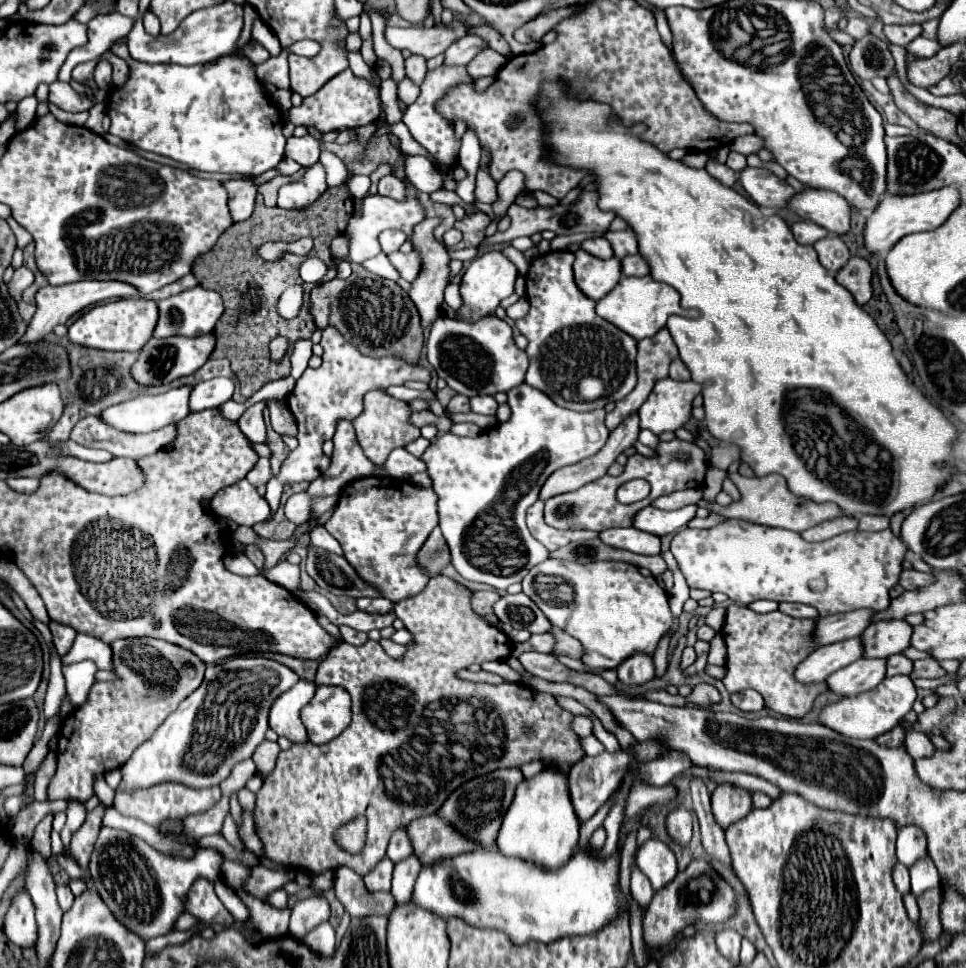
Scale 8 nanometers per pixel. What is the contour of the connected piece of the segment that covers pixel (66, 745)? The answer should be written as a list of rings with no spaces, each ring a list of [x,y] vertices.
[[[146,636],[120,638],[112,642],[112,650],[114,672],[120,680],[96,682],[88,702],[62,722],[58,730],[58,772],[48,784],[48,800],[90,800],[96,774],[120,768],[166,716],[202,684],[204,662],[176,644]]]

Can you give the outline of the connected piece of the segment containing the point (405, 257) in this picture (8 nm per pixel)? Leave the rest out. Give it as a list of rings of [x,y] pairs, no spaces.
[[[414,248],[412,254],[404,254],[397,251],[388,254],[388,258],[390,258],[390,262],[396,266],[396,270],[400,272],[400,276],[404,278],[404,280],[414,282],[414,280],[418,278],[418,274],[420,274],[420,270],[422,270],[422,260],[420,260],[416,248]]]

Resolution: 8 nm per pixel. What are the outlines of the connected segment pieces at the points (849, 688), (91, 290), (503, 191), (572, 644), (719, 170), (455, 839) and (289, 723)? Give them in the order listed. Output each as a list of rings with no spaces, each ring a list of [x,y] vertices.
[[[860,658],[840,670],[828,680],[828,688],[840,696],[854,696],[878,686],[886,676],[886,658]]]
[[[86,280],[86,282],[74,282],[74,284],[64,284],[64,286],[44,286],[36,292],[36,314],[28,326],[28,334],[22,338],[24,342],[38,342],[42,340],[48,332],[54,330],[56,324],[66,324],[68,318],[72,318],[74,314],[78,314],[80,310],[84,310],[86,306],[92,306],[96,302],[102,300],[110,300],[110,298],[138,298],[138,292],[132,286],[126,286],[124,282],[94,282],[94,280]]]
[[[510,172],[502,178],[502,182],[498,182],[498,202],[494,204],[494,214],[496,216],[504,216],[508,206],[514,202],[514,198],[524,192],[524,174],[522,172]]]
[[[552,626],[548,632],[550,632],[550,634],[554,636],[554,640],[556,640],[556,644],[554,644],[554,648],[552,648],[552,654],[554,654],[554,656],[578,658],[578,654],[582,654],[582,644],[580,644],[578,640],[570,638],[564,630]]]
[[[710,154],[710,162],[706,164],[706,172],[708,172],[712,178],[716,178],[720,184],[724,184],[724,186],[732,186],[734,180],[736,180],[736,174],[734,174],[726,164],[714,162],[712,154]]]
[[[440,816],[416,818],[414,822],[410,822],[406,832],[410,834],[414,854],[420,858],[422,864],[480,850],[478,842],[460,834],[452,824],[448,824]]]
[[[300,678],[290,690],[280,694],[270,708],[268,716],[270,728],[278,736],[286,736],[290,742],[308,742],[306,728],[302,726],[300,720],[300,710],[312,700],[314,692],[316,686],[306,678]]]

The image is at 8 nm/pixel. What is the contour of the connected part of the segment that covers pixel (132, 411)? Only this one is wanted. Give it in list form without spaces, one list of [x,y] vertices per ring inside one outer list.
[[[177,380],[168,384],[148,386],[146,390],[142,390],[136,398],[118,404],[118,406],[110,406],[102,412],[102,418],[124,432],[134,432],[134,434],[148,434],[154,430],[160,430],[168,424],[176,424],[180,418],[186,418],[190,414],[188,408],[188,398],[192,392],[192,385],[181,385]]]

